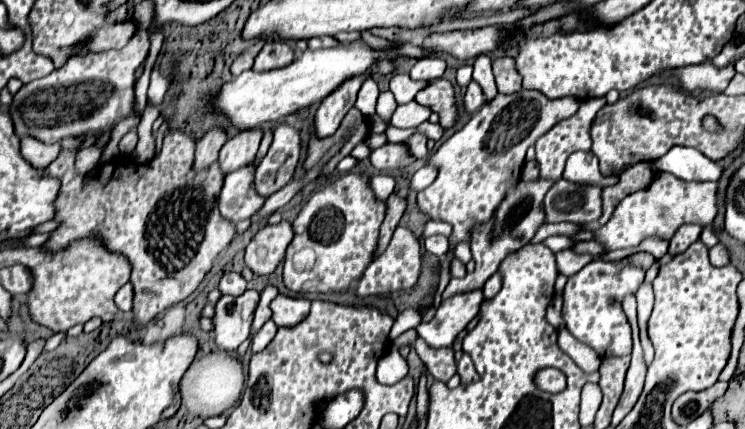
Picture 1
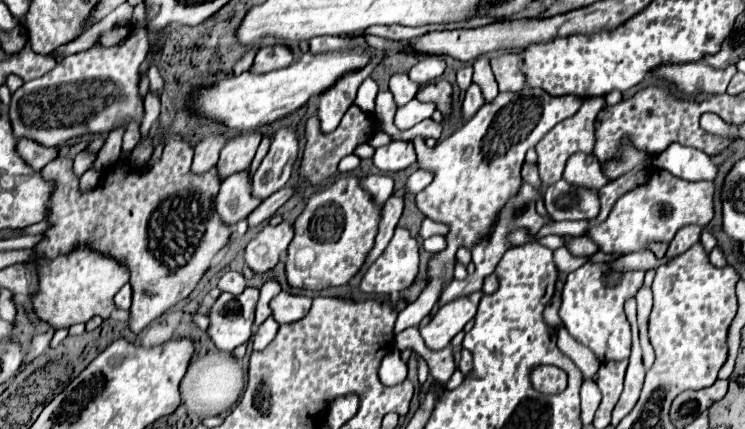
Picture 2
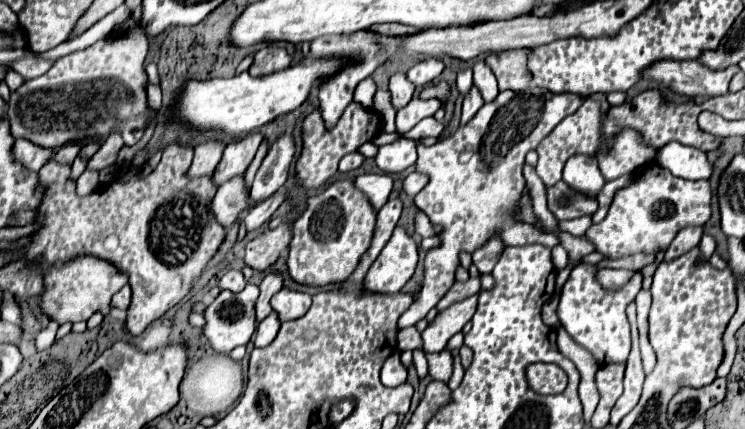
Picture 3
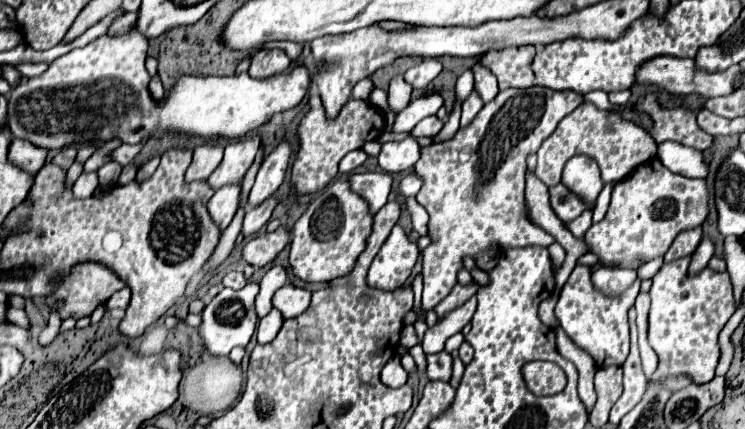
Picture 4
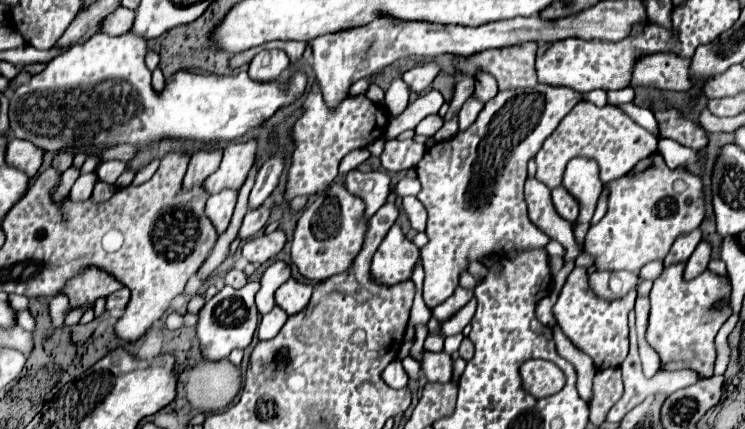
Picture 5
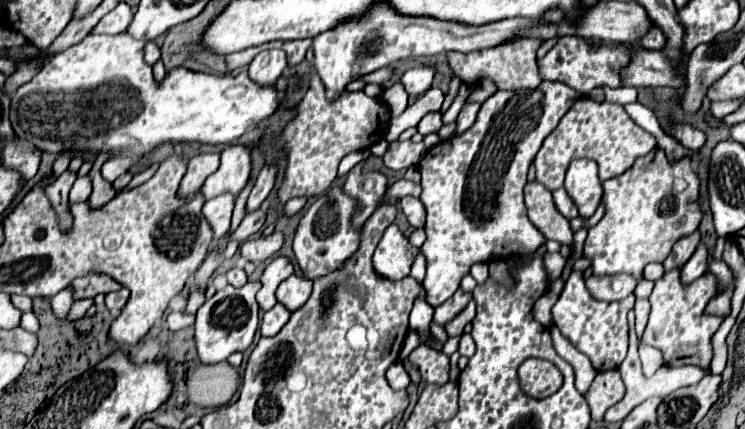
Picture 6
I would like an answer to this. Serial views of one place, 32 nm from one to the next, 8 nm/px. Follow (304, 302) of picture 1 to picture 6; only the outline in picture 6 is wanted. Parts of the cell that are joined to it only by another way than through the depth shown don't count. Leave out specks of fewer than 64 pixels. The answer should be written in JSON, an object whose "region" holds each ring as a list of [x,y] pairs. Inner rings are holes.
{"region":[[[292,274],[284,280],[284,284],[278,286],[278,292],[276,292],[276,298],[278,302],[282,302],[288,310],[296,310],[300,308],[308,296],[312,292],[312,280],[306,278],[306,276],[298,276],[298,274]]]}

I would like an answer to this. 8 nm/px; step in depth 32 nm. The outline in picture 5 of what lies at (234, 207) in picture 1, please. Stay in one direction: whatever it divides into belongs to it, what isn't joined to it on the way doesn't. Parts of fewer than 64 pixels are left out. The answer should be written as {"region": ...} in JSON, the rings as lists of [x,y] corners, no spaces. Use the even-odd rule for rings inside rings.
{"region":[[[224,190],[216,196],[210,196],[206,202],[206,208],[204,208],[206,216],[212,220],[218,234],[222,234],[230,224],[230,218],[232,218],[232,212],[236,206],[236,196],[238,196],[238,192]]]}

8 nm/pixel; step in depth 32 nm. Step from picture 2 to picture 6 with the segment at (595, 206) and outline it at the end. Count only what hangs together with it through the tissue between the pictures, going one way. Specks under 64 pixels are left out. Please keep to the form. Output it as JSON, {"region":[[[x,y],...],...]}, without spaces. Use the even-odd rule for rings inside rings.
{"region":[[[560,188],[560,190],[552,192],[552,194],[554,194],[554,204],[556,204],[556,208],[560,210],[560,214],[564,214],[568,220],[572,220],[572,218],[578,216],[578,208],[576,208],[576,204],[570,200],[570,196],[566,194],[564,188]]]}

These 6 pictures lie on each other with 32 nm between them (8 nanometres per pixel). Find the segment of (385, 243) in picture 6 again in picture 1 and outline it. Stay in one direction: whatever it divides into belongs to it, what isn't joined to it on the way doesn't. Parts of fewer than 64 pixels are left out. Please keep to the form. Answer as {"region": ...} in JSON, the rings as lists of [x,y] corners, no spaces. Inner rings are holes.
{"region":[[[398,226],[386,252],[378,256],[374,262],[370,262],[370,266],[364,270],[356,292],[358,296],[370,296],[370,294],[390,294],[396,290],[410,290],[416,284],[418,276],[420,276],[420,242],[408,228]]]}

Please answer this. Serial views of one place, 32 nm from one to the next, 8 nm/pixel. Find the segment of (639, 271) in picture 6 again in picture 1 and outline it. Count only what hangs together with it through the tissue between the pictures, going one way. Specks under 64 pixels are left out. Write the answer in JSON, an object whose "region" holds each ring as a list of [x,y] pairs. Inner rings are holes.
{"region":[[[656,172],[652,182],[640,190],[622,198],[612,212],[610,220],[594,230],[594,240],[600,242],[606,252],[636,248],[646,238],[670,240],[684,224],[708,226],[716,216],[716,182],[684,182],[668,172]]]}

